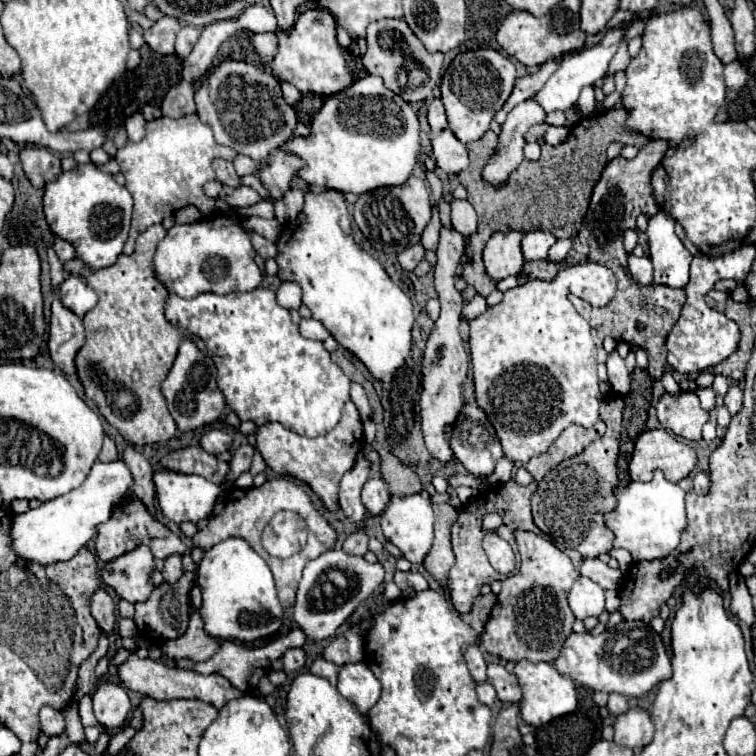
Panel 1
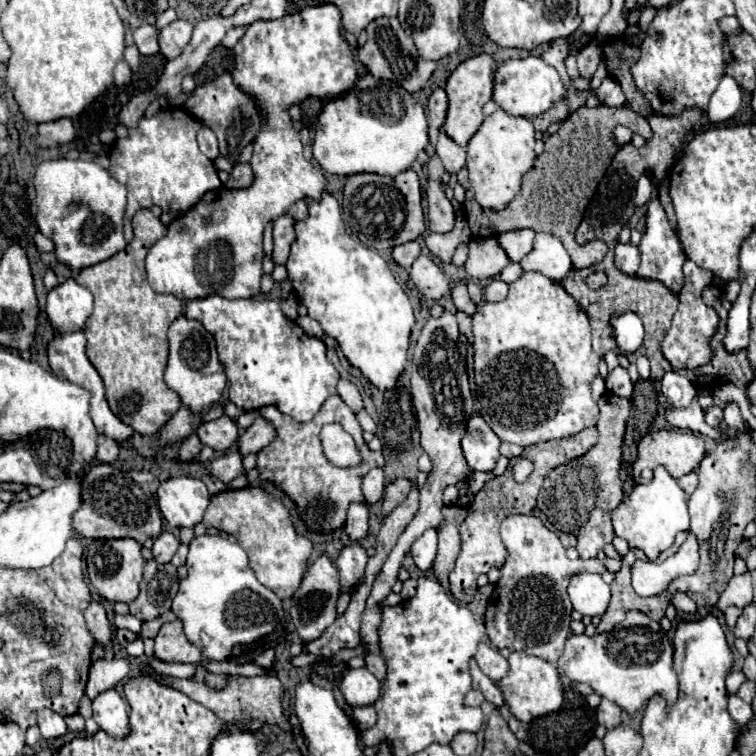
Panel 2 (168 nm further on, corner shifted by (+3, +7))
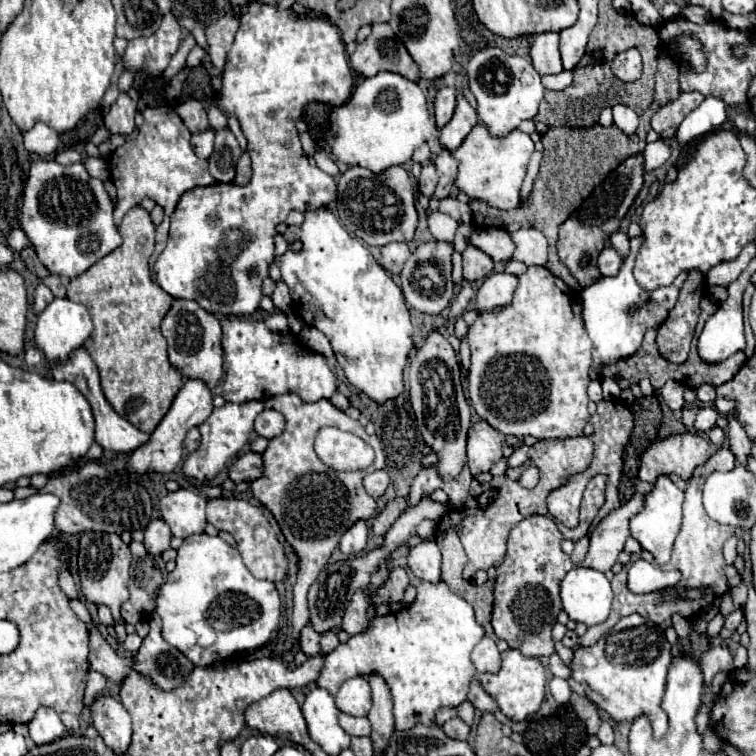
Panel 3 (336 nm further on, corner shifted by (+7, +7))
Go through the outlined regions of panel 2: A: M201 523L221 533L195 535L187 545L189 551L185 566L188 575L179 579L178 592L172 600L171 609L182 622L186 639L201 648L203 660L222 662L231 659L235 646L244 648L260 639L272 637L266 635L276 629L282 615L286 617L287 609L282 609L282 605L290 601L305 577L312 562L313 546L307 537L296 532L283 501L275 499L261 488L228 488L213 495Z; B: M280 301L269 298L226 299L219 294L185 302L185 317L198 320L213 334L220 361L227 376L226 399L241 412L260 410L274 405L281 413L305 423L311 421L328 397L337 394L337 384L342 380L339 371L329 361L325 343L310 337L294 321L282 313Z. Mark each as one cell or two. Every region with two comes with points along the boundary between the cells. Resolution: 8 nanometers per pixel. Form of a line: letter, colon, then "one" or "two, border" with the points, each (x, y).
A: two, border (221, 533), (227, 533), (237, 542), (245, 552), (255, 576), (285, 601)
B: one

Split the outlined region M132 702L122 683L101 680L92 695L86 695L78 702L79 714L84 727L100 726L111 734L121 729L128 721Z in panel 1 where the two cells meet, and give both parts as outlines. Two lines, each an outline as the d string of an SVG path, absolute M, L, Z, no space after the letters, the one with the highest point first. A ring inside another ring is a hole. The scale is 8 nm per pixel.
M103 679L91 697L92 707L100 727L104 727L112 734L128 721L133 708L127 689L122 683L116 684Z
M90 695L83 696L83 698L79 700L78 708L79 714L81 715L81 722L84 724L84 727L100 726L92 707L92 697Z

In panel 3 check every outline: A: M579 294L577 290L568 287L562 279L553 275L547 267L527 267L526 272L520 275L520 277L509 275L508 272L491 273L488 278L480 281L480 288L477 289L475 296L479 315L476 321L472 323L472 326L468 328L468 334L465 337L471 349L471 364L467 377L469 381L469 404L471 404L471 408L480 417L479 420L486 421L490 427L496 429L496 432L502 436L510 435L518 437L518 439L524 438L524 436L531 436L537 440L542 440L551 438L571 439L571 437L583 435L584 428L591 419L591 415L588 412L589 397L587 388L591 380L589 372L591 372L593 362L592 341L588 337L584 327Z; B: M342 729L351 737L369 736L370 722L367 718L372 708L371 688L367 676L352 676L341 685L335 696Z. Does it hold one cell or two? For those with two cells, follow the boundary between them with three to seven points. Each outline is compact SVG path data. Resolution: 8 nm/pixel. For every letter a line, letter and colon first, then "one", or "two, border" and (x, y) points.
A: two, border (518, 277), (511, 299), (506, 304), (496, 309), (479, 312)
B: two, border (340, 712), (345, 712), (352, 716), (366, 717)

